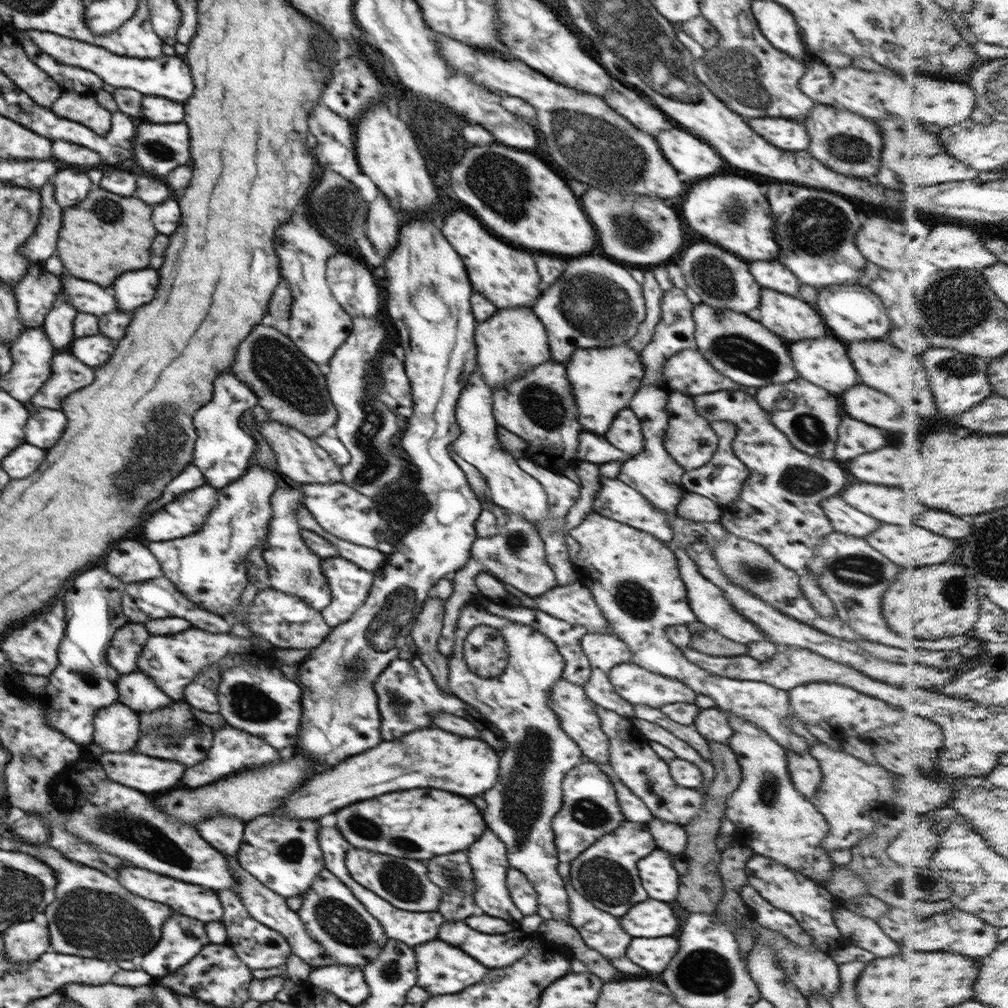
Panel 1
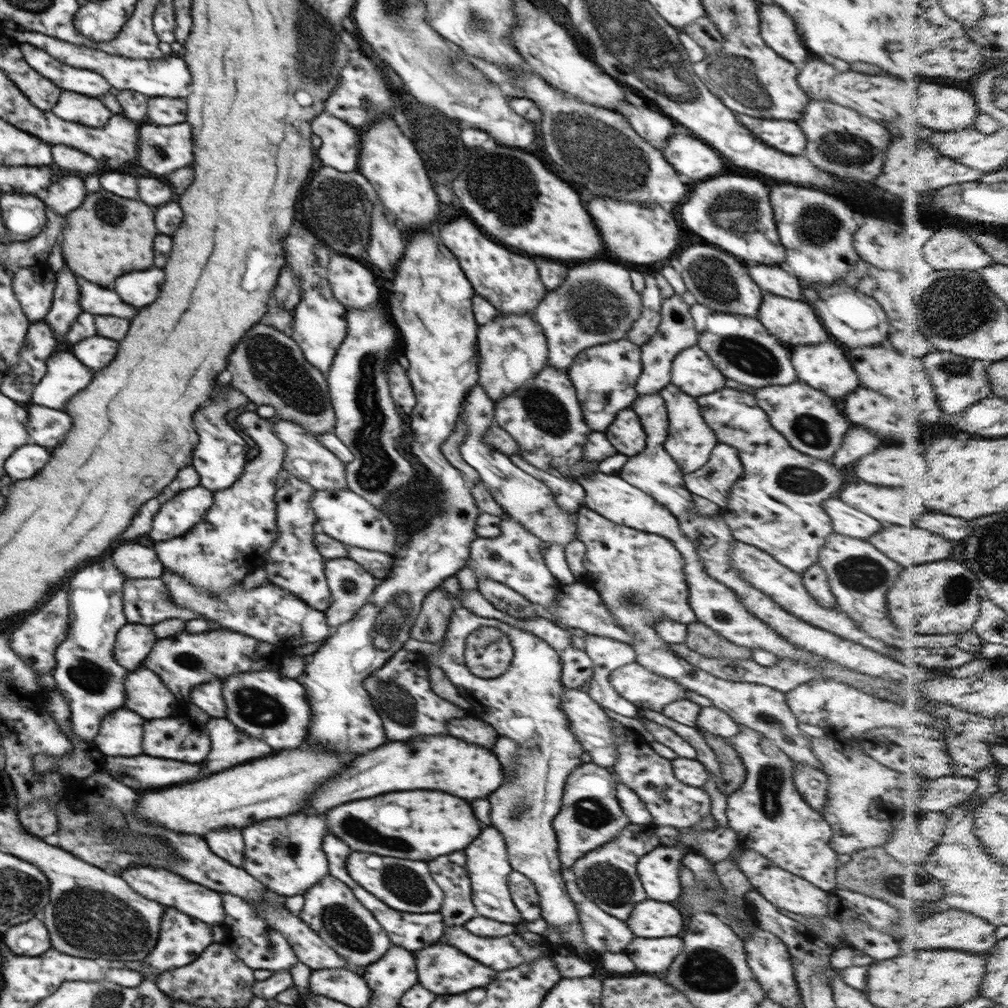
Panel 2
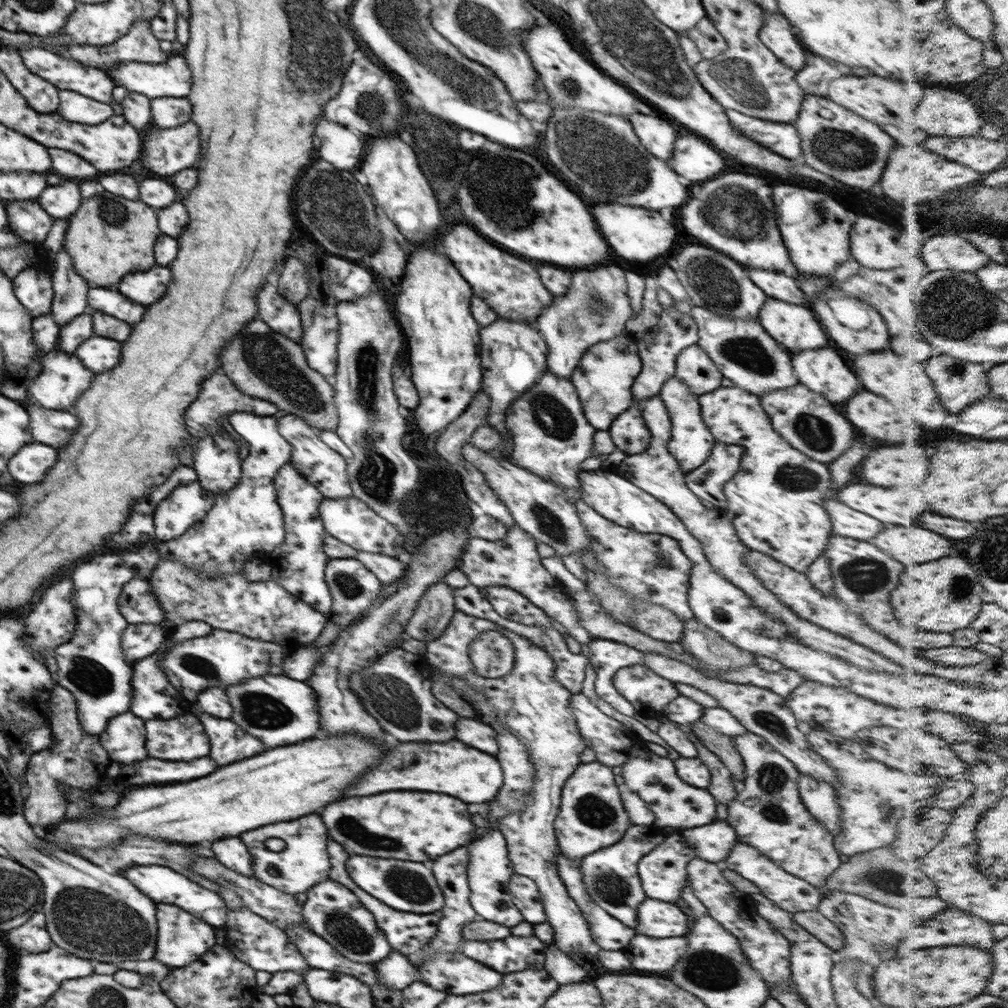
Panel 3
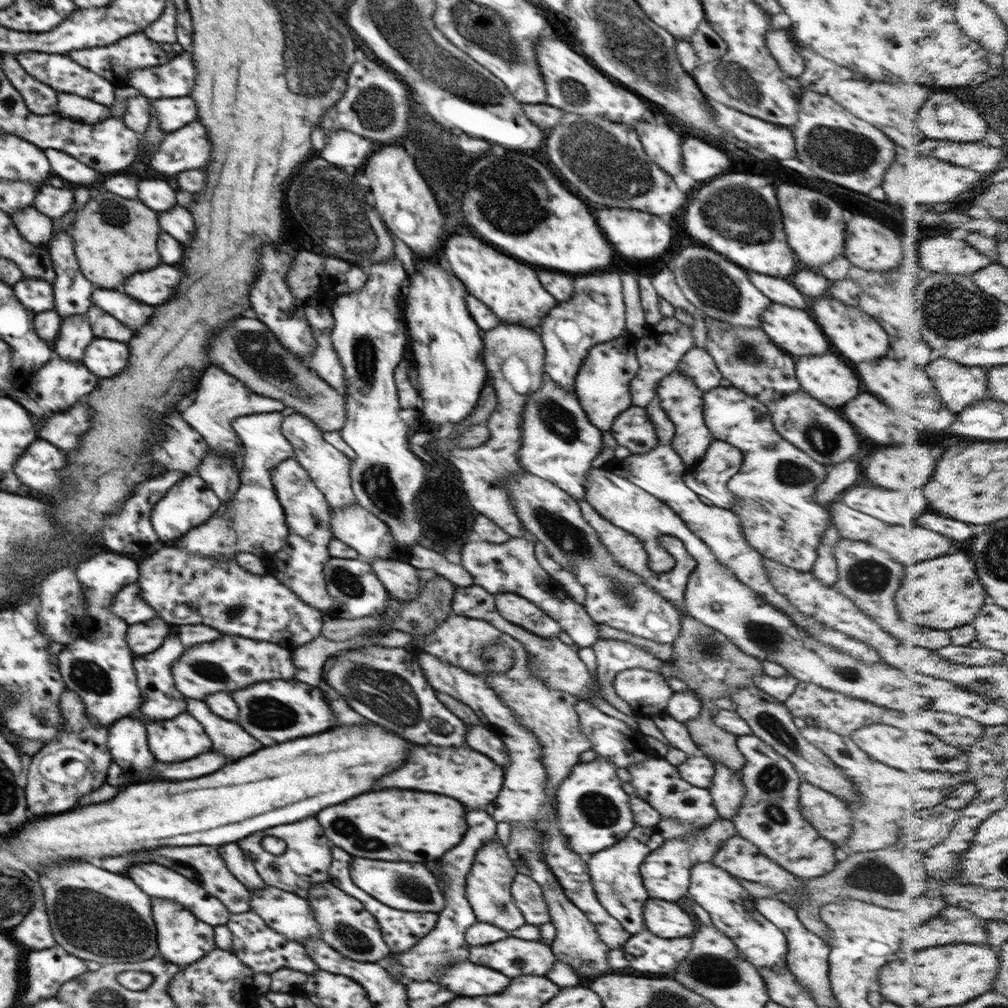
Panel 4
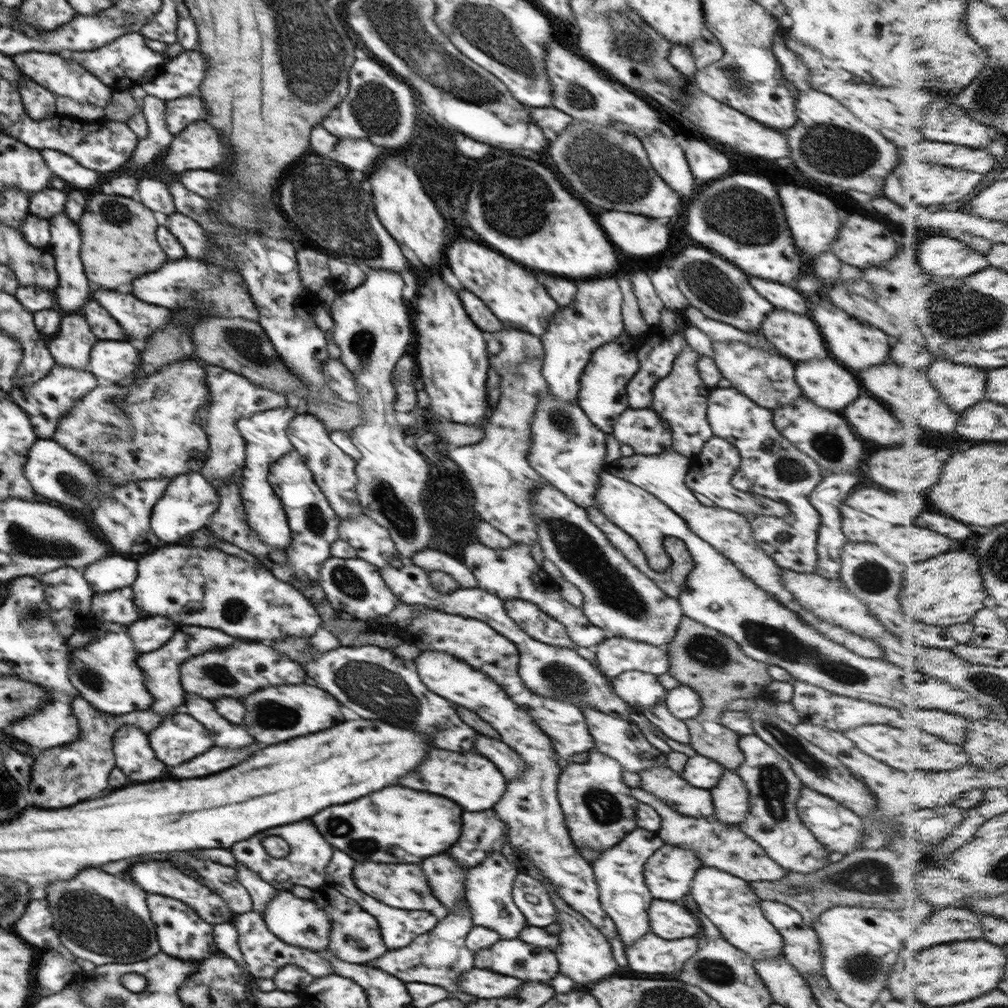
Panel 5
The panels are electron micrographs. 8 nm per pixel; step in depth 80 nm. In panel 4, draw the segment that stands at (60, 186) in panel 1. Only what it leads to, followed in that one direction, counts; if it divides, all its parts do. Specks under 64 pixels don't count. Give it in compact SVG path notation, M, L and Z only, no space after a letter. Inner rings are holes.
M42 184L36 194L32 206L51 219L64 217L74 206L74 192L70 188L55 188L50 184Z

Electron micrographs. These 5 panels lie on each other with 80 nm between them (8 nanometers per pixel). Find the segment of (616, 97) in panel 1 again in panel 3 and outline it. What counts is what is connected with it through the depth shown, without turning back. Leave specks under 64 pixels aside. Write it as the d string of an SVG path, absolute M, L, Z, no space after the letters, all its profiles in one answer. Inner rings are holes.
M630 114L627 118L632 123L636 136L648 150L671 164L671 154L674 140L676 140L676 130L662 118L648 116L648 114Z

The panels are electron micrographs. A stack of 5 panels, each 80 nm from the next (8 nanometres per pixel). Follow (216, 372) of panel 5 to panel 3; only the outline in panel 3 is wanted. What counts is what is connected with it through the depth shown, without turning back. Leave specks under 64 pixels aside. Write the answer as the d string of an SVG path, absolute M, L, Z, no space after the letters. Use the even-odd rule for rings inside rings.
M224 372L212 374L206 382L204 382L203 389L200 391L199 397L189 406L187 414L185 414L185 421L189 426L191 434L198 435L200 433L206 434L208 431L220 431L226 433L222 426L222 414L229 416L235 412L247 412L258 416L273 416L278 412L279 408L273 403L268 402L262 398L252 398L243 392L240 392L236 385L228 378Z

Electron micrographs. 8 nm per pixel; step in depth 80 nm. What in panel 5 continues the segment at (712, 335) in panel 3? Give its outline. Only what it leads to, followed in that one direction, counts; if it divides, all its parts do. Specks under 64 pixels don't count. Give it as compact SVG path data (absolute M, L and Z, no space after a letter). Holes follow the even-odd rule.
M714 342L714 362L721 376L730 381L732 387L751 398L758 406L774 410L791 403L800 396L800 388L794 380L794 364L780 353L752 348L746 342Z

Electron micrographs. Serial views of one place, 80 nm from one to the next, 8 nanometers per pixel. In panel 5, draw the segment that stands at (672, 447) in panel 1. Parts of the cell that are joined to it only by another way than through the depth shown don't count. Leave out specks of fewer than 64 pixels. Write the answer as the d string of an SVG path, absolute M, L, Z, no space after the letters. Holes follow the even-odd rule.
M688 344L673 364L668 376L661 378L653 388L653 408L659 416L671 426L673 450L685 457L692 458L698 454L703 446L713 437L712 429L707 421L707 396L711 389L704 386L695 362L700 354Z

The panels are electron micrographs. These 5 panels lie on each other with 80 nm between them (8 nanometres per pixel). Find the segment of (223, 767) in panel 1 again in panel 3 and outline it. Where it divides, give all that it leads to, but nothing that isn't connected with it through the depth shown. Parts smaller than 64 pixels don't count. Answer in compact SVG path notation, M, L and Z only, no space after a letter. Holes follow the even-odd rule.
M195 702L190 704L190 708L200 712L200 720L204 724L206 734L212 744L210 758L214 762L218 762L218 766L224 766L224 764L236 762L236 760L244 760L244 758L250 758L250 756L266 750L266 746L258 738L244 732L244 729L232 722L231 718L228 720L214 718L214 716L204 713L200 709L200 705Z

